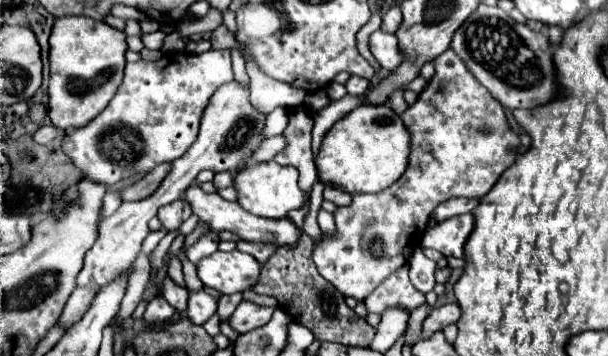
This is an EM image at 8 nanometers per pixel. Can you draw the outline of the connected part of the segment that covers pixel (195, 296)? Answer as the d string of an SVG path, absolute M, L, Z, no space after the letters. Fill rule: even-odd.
M196 290L196 292L188 292L188 318L194 324L204 324L212 314L216 312L216 298L206 294L204 290Z

